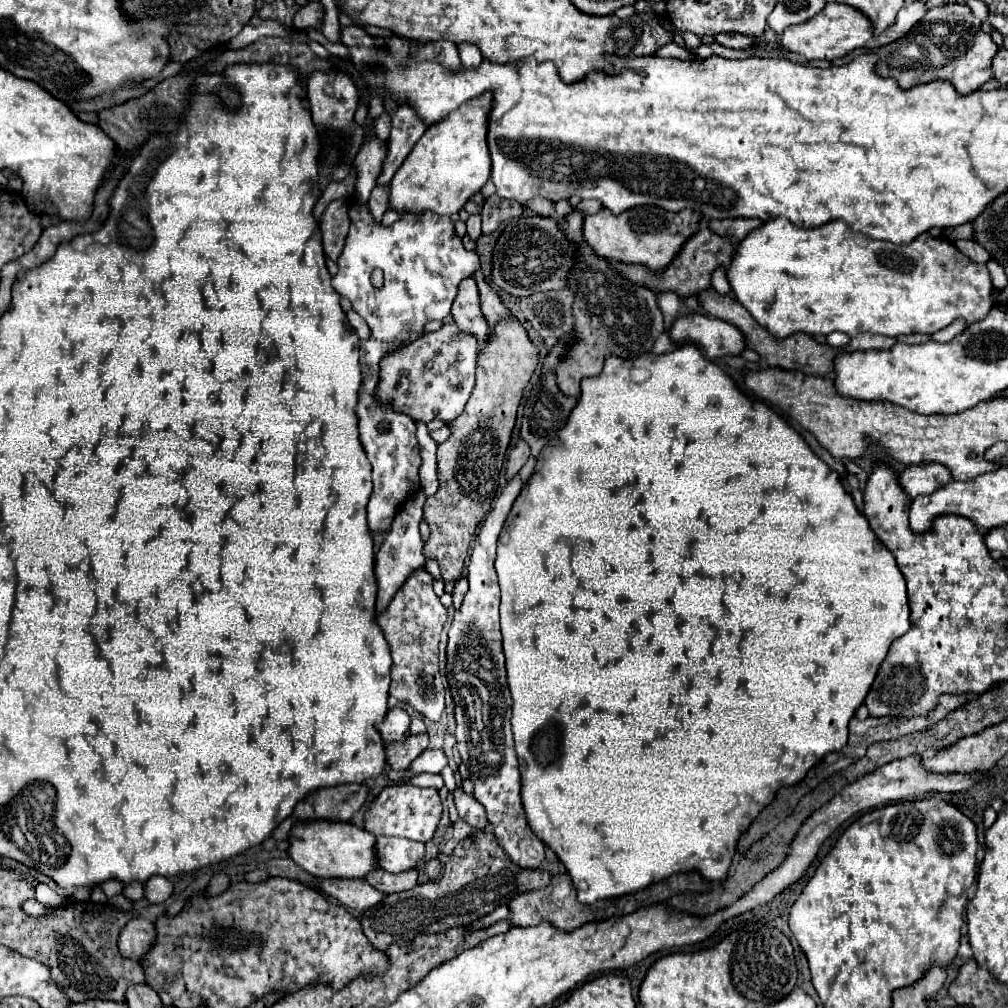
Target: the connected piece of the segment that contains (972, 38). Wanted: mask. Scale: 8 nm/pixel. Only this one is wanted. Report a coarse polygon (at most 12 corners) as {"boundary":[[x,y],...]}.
{"boundary":[[962,4],[928,10],[882,46],[902,88],[948,80],[972,94],[998,46]]}

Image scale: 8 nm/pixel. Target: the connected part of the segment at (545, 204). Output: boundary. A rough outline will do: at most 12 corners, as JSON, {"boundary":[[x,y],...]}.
{"boundary":[[534,198],[524,208],[536,214],[550,214],[552,202]]}

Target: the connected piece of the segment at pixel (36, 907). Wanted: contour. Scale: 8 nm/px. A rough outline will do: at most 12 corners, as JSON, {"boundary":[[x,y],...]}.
{"boundary":[[35,898],[24,902],[26,914],[38,916],[50,908]]}

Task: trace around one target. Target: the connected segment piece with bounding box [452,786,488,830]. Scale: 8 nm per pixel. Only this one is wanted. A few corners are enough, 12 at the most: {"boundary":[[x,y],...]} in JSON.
{"boundary":[[456,786],[452,792],[460,820],[484,830],[488,820],[482,804]]}

